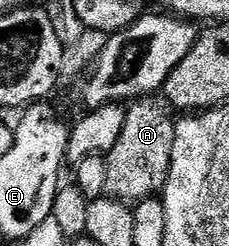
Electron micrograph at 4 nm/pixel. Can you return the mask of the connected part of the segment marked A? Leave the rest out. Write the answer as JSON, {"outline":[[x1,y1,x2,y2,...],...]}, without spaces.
{"outline":[[143,97,133,100,126,107,124,129,120,129,120,137,116,137,116,145,112,145,112,149,107,151,104,156,107,165,105,194,112,199,121,199,127,205,133,205,142,199,157,196,165,188,166,178,170,172,175,120,170,119,171,112,161,102,158,104,156,100,157,98,154,97]]}

